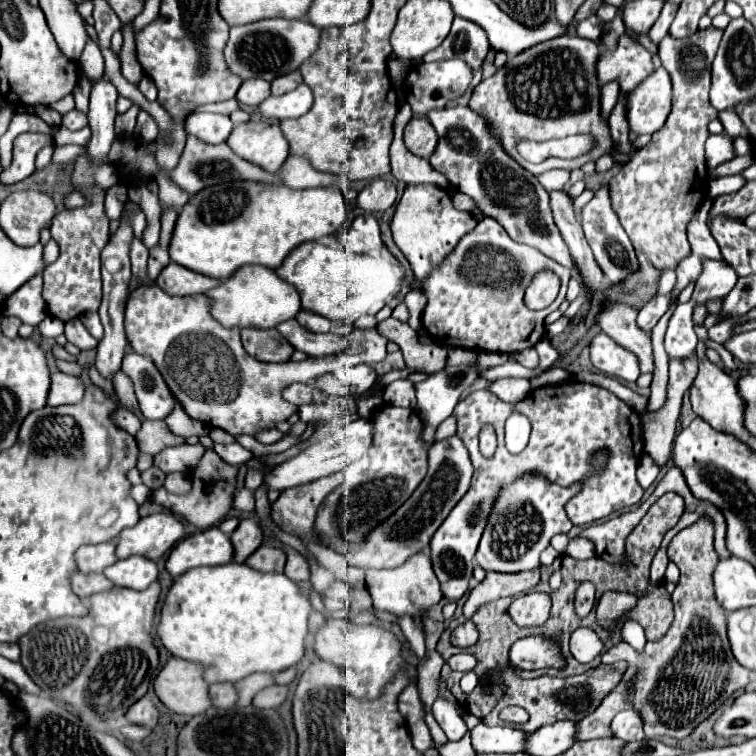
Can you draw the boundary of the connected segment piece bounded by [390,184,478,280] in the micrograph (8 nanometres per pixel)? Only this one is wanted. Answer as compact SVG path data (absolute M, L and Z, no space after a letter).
M408 184L392 218L392 236L396 246L402 250L410 262L414 274L422 280L432 268L436 268L448 252L452 252L458 240L468 234L478 220L462 210L456 210L452 198L446 190L436 188L434 184Z

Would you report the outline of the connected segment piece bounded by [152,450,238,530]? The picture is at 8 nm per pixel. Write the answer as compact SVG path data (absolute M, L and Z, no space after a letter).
M206 450L200 464L192 470L192 492L190 494L176 496L176 494L166 492L164 488L158 488L152 492L152 500L176 514L182 514L194 528L206 530L218 524L228 514L232 506L232 492L236 486L236 474L238 474L236 466L230 466L224 460L220 460L220 456L216 456L214 450Z

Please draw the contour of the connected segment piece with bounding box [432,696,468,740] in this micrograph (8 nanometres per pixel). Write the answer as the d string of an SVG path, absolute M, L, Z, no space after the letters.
M438 696L432 706L432 714L434 714L436 722L440 724L440 728L444 730L444 734L448 736L448 740L460 740L468 732L454 702Z

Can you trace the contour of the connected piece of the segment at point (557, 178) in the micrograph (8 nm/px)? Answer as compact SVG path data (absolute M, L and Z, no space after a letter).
M550 170L550 172L544 172L538 176L540 184L544 186L546 192L554 192L554 190L564 190L568 180L570 180L570 172L564 172L564 170Z

